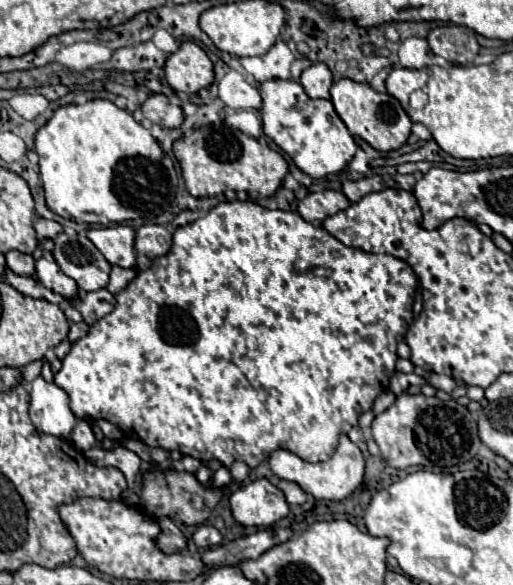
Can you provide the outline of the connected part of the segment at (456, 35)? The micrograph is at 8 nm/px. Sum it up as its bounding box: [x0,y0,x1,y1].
[426,26,480,66]

